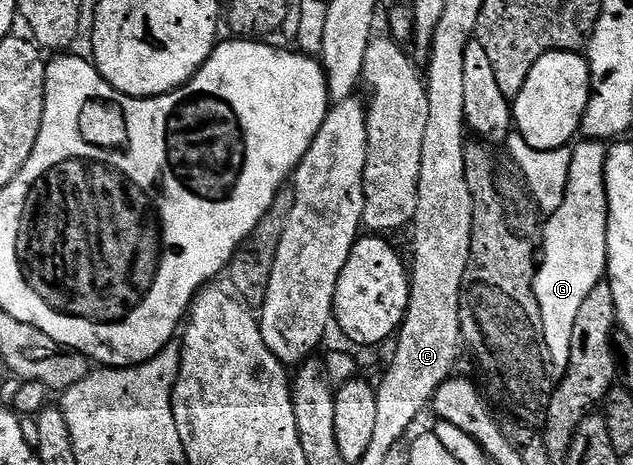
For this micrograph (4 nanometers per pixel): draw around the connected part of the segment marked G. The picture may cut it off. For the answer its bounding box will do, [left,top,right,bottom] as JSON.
[534,141,609,373]

